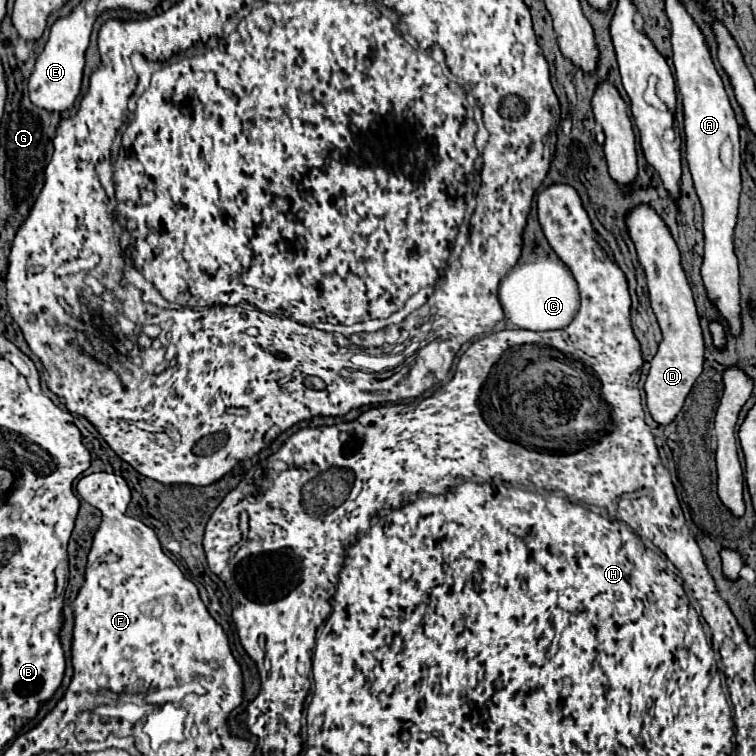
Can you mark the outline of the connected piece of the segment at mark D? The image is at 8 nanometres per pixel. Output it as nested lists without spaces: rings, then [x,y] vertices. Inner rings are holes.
[[[637,205],[625,215],[625,223],[629,229],[629,237],[635,243],[639,263],[643,265],[647,287],[649,287],[649,301],[657,315],[657,321],[663,331],[663,341],[659,345],[657,355],[651,361],[651,371],[645,381],[645,399],[647,409],[655,423],[669,425],[677,413],[681,411],[689,391],[693,389],[697,377],[703,371],[705,361],[705,345],[701,335],[701,325],[693,301],[691,287],[687,283],[685,271],[681,267],[681,257],[675,239],[671,237],[669,227],[665,221],[657,215],[657,211],[651,205]]]

